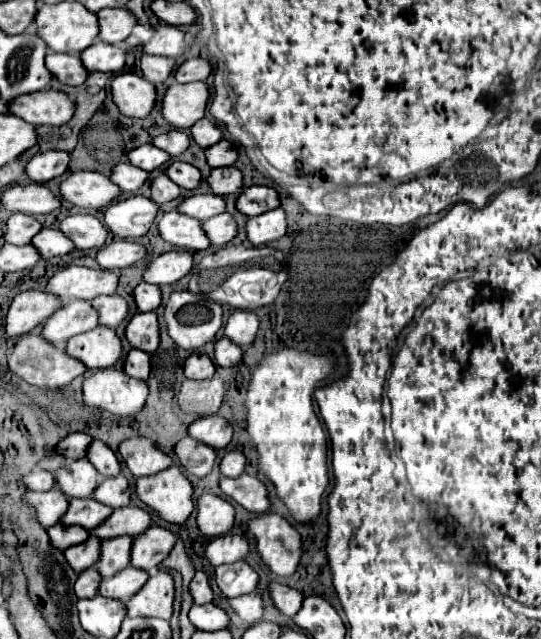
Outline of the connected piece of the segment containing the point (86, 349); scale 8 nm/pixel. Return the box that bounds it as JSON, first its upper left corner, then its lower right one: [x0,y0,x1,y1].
[67,325,123,367]

